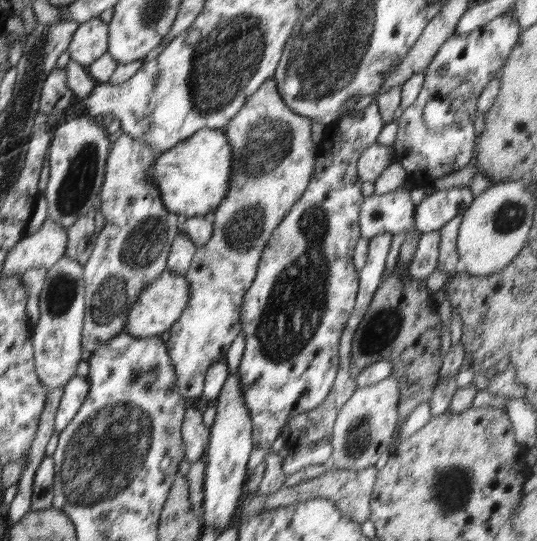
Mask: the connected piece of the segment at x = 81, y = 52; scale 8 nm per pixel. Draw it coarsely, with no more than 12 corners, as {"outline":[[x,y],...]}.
{"outline":[[99,17],[76,28],[70,60],[92,65],[107,52],[109,27]]}

